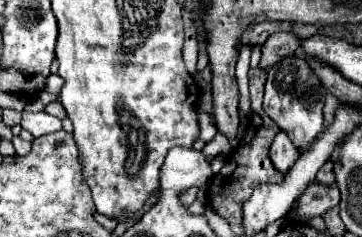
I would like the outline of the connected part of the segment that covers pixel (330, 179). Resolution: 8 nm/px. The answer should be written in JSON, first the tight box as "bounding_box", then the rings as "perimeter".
{"bounding_box":[316,160,335,185],"perimeter":[[[328,160],[322,168],[320,168],[316,175],[316,181],[326,185],[330,185],[335,181],[333,162],[331,160]]]}

